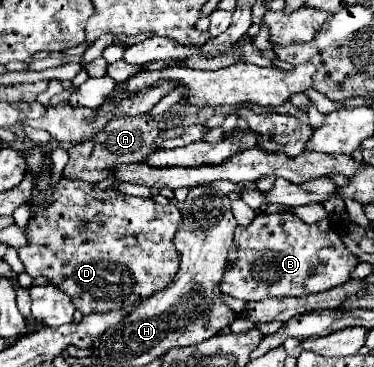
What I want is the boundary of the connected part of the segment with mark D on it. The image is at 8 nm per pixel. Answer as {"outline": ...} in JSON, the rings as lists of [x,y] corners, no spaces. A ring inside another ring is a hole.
{"outline":[[[61,178],[53,204],[29,220],[29,246],[19,250],[19,260],[31,278],[47,276],[69,294],[79,312],[119,310],[139,304],[175,280],[181,256],[173,238],[181,224],[183,218],[175,204],[161,206],[147,198],[123,194],[113,186],[99,190],[97,184]],[[85,222],[89,228],[77,230]],[[33,238],[37,238],[35,250]]]}

